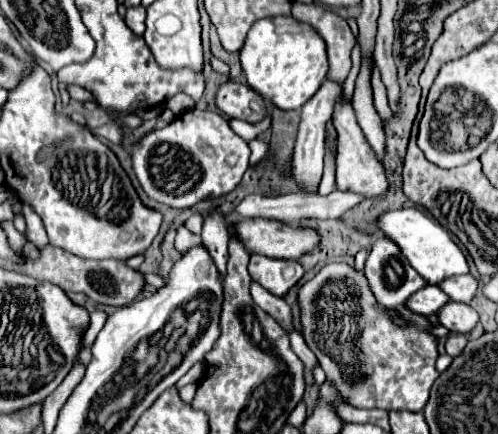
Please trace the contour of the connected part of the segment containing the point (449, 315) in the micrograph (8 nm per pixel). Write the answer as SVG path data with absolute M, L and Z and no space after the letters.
M446 303L438 313L438 323L450 333L468 333L478 323L478 313L466 303Z

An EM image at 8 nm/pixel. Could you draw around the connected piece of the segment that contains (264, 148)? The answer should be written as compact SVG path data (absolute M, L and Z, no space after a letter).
M252 139L252 141L248 143L248 147L250 147L250 151L252 151L252 155L250 155L250 165L260 163L260 161L268 155L268 143L264 143L264 141L260 141L260 139Z

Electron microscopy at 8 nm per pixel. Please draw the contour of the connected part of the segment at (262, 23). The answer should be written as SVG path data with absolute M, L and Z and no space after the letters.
M290 17L260 19L252 25L240 63L248 85L264 99L282 111L298 111L322 85L328 71L326 45L310 25Z

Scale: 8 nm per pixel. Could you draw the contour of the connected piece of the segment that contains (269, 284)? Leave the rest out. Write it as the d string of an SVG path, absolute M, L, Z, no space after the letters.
M250 257L248 271L252 281L260 283L266 291L270 291L276 297L284 297L288 289L294 287L304 275L300 263L270 257Z

